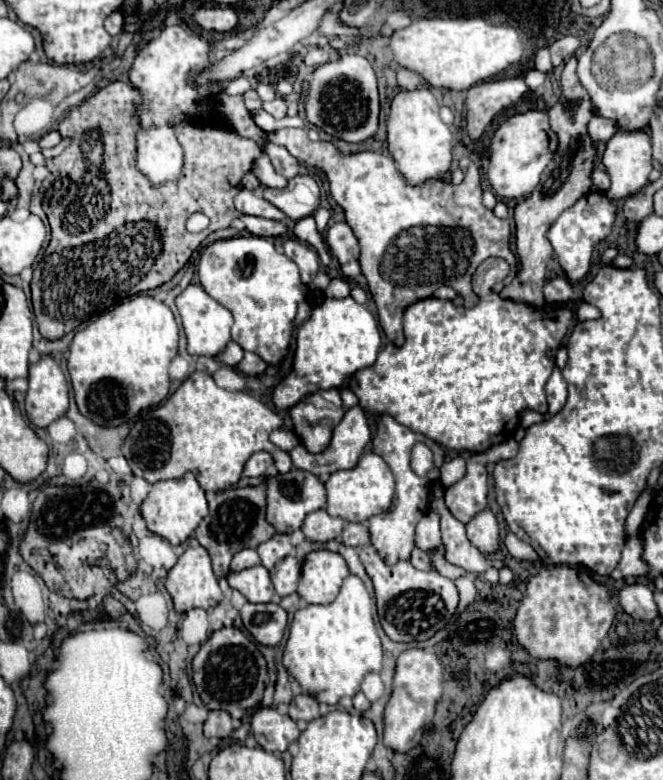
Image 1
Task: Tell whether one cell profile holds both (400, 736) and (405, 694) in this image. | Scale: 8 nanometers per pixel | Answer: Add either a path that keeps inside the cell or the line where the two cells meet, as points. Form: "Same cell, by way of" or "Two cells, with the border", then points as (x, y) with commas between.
Same cell, by way of (407, 715)

